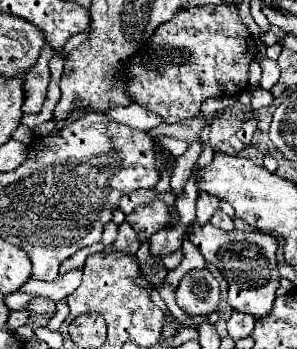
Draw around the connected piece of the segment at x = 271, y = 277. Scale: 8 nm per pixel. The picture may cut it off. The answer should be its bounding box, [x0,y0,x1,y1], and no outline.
[188,223,280,317]

